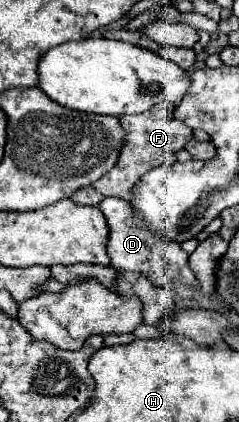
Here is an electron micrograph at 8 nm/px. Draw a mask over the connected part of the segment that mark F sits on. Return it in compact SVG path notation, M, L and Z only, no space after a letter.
M156 104L154 108L136 114L136 116L120 116L120 126L124 130L124 142L122 152L114 164L114 168L102 176L102 180L96 180L92 184L94 190L98 190L102 196L122 196L126 200L132 200L132 188L134 184L150 170L174 162L174 154L182 150L192 140L192 128L178 122L172 116L174 106L172 104Z

